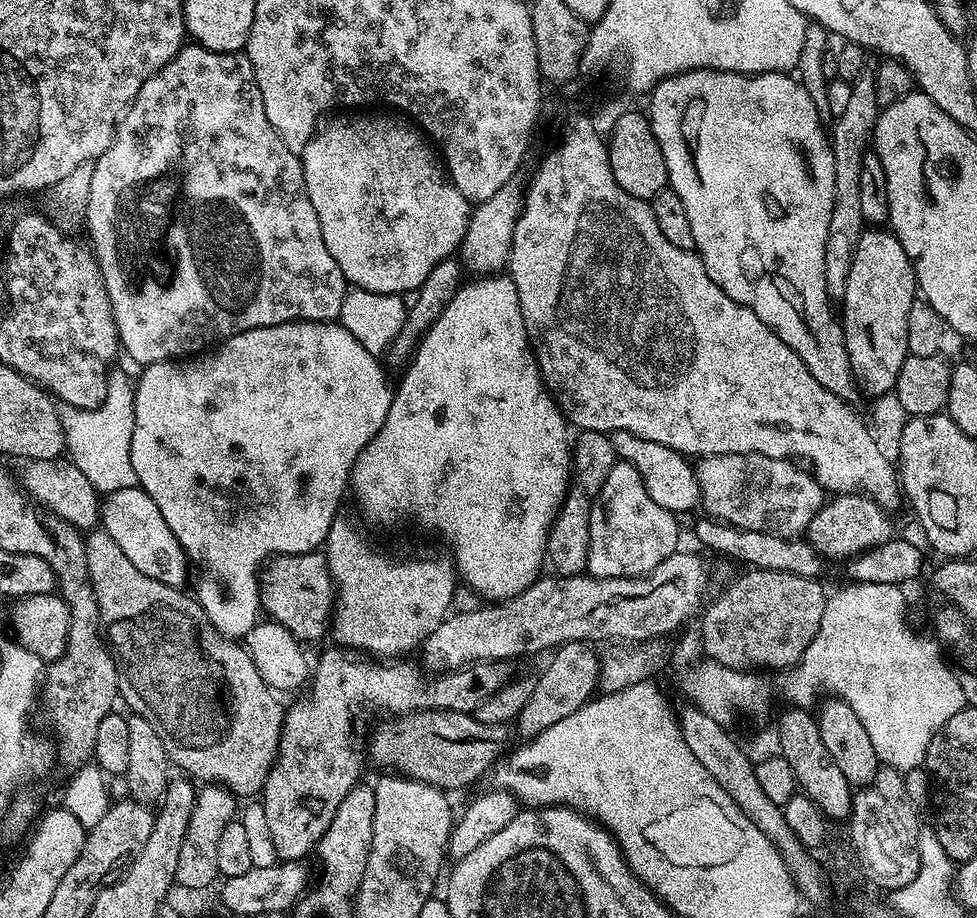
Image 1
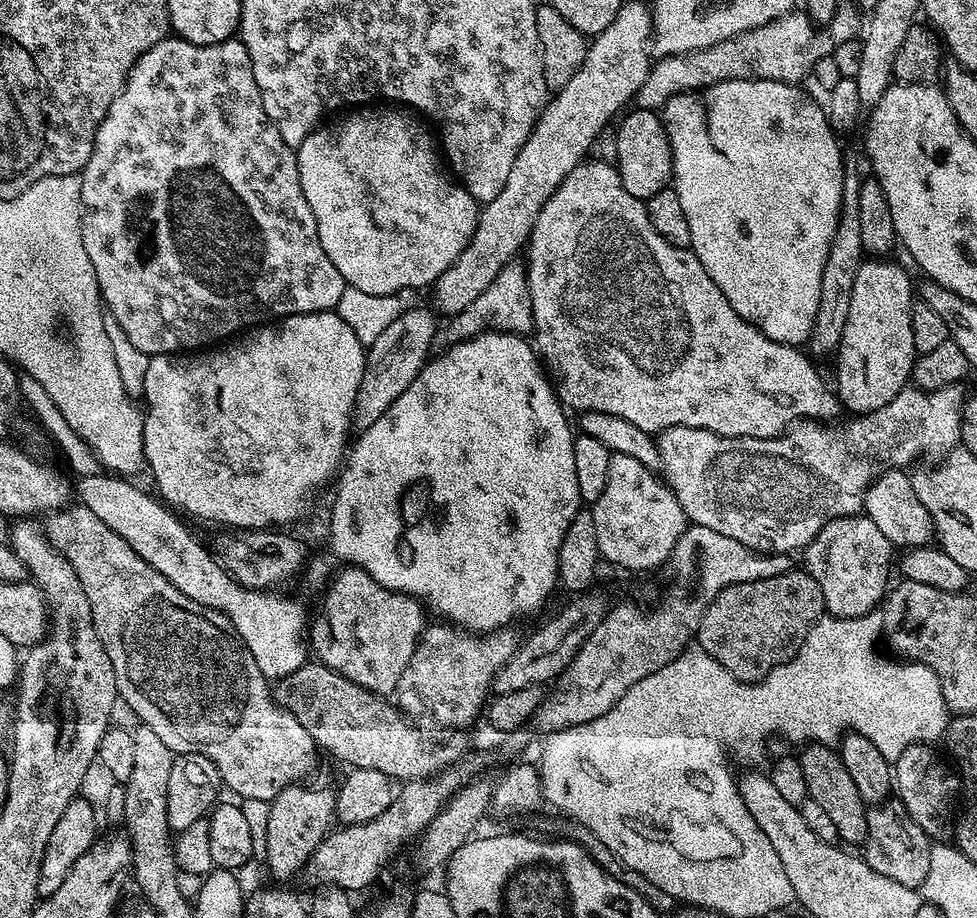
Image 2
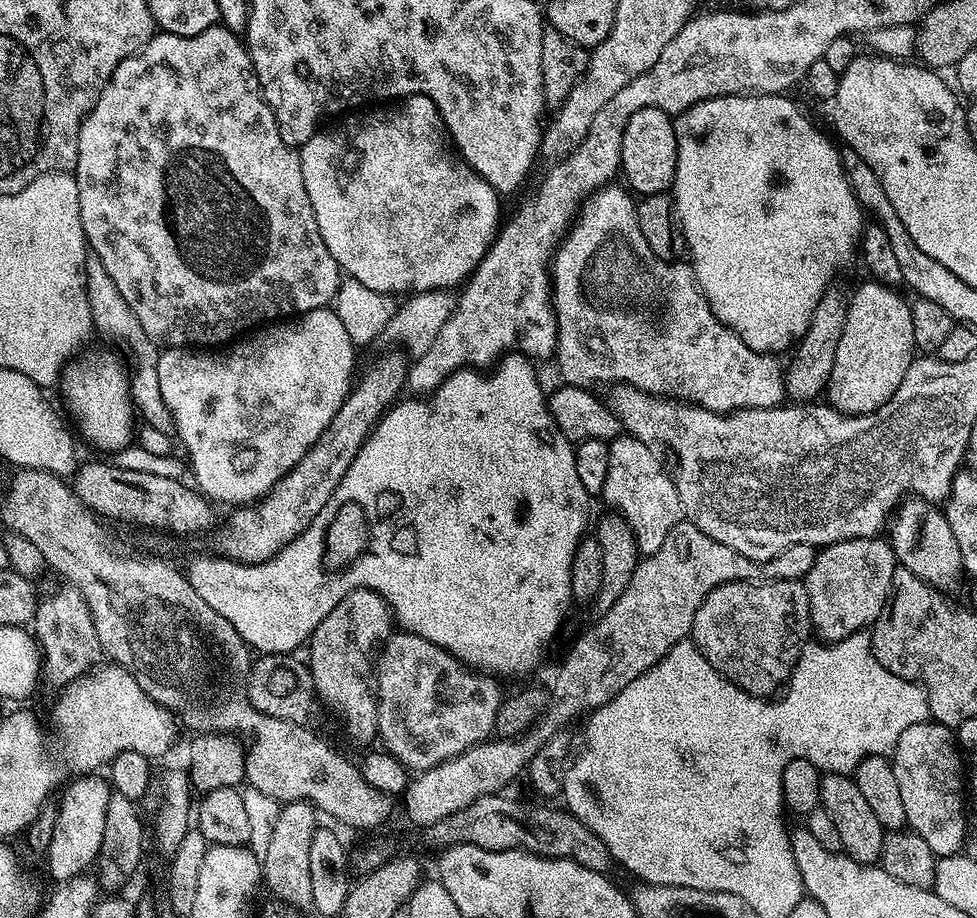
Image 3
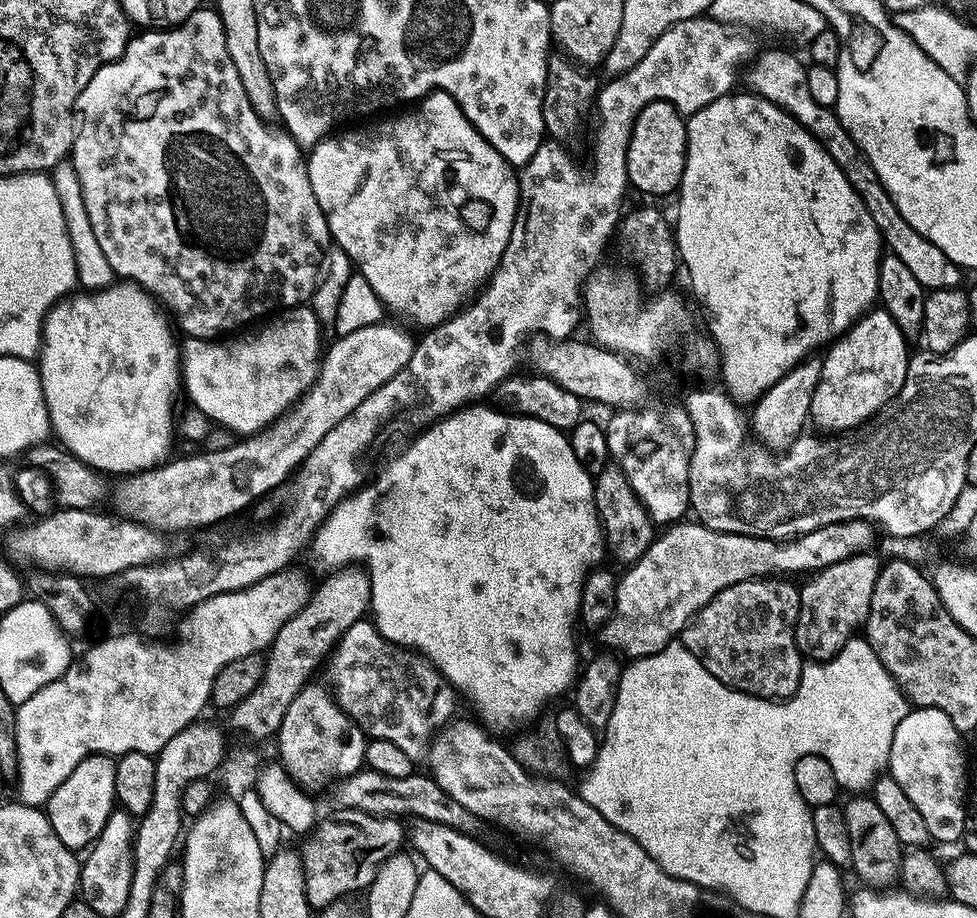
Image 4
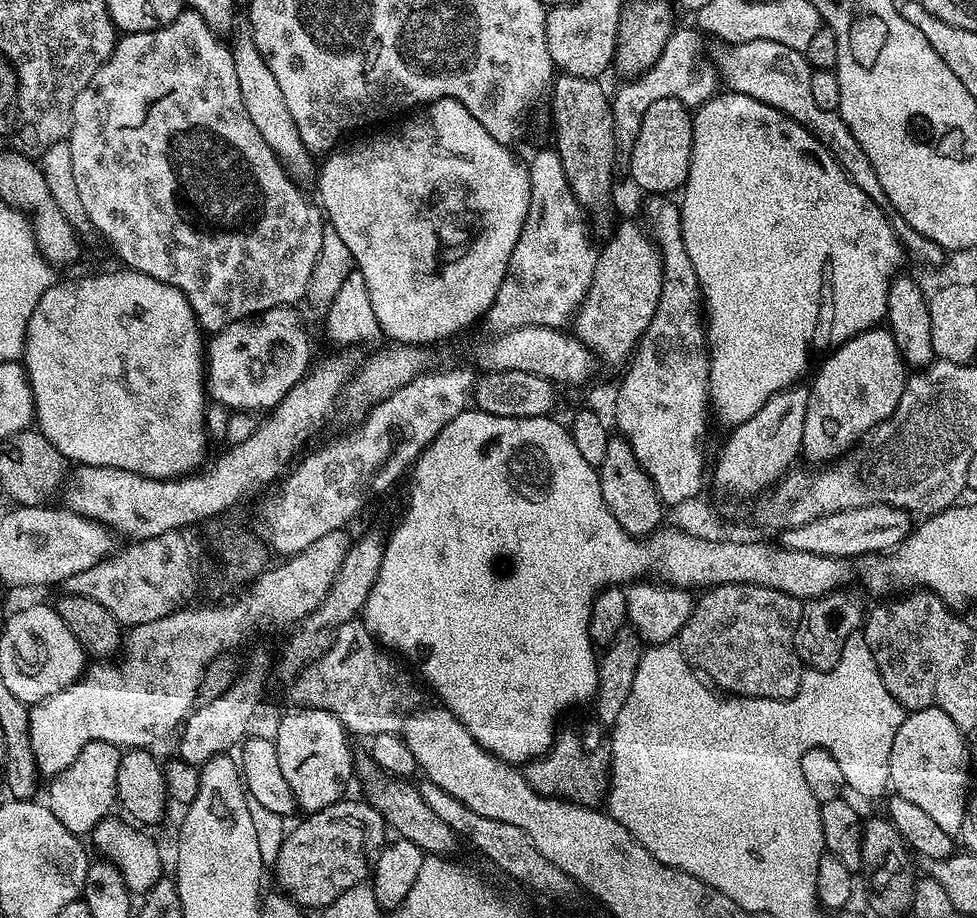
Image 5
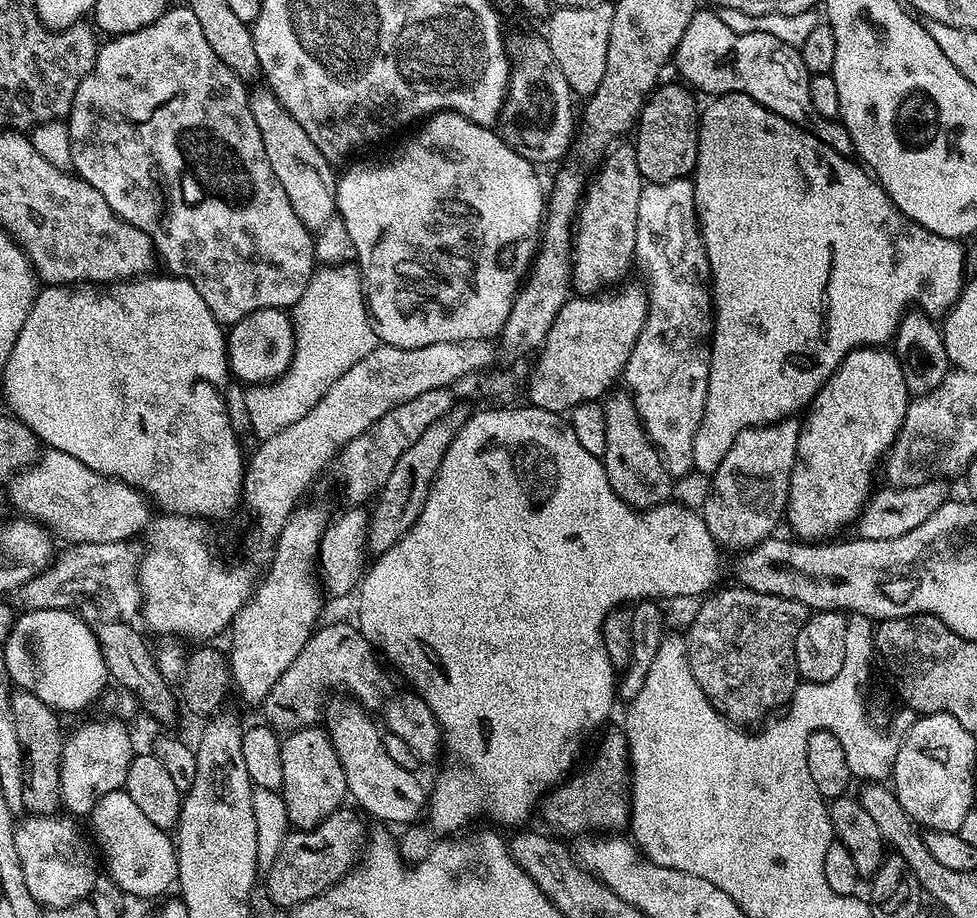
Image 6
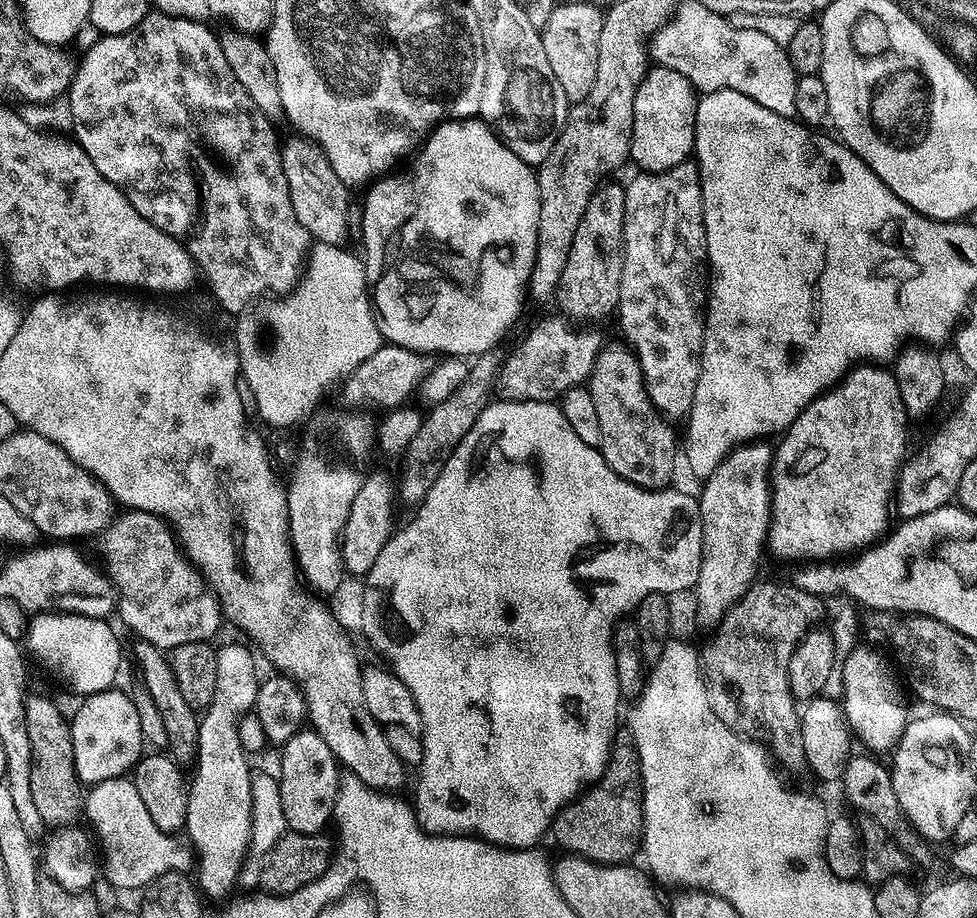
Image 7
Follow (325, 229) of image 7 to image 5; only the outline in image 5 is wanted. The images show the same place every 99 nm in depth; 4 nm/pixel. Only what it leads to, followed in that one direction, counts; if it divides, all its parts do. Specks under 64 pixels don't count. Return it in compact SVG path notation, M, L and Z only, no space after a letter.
M237 31L236 44L231 45L232 57L234 58L234 68L238 75L239 90L242 91L242 102L245 103L246 112L250 115L250 120L257 126L258 132L265 139L266 144L274 150L280 163L287 169L293 179L303 180L302 178L315 171L311 153L302 142L301 135L298 134L297 123L293 120L293 114L283 97L282 90L279 89L278 82L275 81L273 71L266 65L261 52L256 46L256 39L253 38L251 31Z

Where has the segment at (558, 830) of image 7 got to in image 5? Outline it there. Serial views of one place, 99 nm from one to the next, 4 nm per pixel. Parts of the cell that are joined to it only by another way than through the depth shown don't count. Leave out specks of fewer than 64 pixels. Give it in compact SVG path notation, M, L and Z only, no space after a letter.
M561 731L552 741L552 747L534 760L529 760L523 769L528 784L539 796L555 796L569 804L582 804L596 808L605 803L610 787L610 764L604 760L584 760L585 749L581 737L575 732Z

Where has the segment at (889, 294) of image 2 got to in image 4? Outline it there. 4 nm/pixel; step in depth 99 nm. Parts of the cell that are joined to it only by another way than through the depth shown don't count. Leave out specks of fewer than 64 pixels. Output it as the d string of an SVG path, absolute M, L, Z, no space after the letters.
M865 312L827 349L828 353L823 353L822 378L810 402L811 423L824 428L820 430L840 432L858 428L864 421L871 420L902 390L902 382L906 382L910 359L908 344L889 312Z

